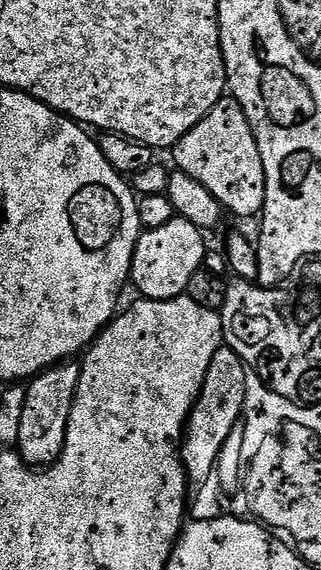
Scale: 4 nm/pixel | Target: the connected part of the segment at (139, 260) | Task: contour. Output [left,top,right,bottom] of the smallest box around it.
[131,218,205,300]

